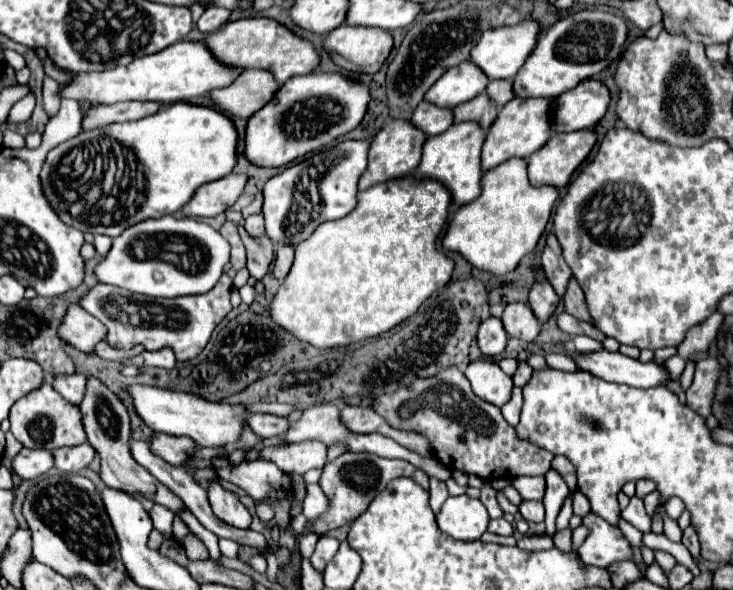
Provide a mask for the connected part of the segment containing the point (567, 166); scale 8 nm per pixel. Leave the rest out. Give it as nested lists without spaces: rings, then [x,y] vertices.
[[[596,131],[556,133],[528,159],[528,175],[532,185],[552,185],[562,189],[572,173],[586,161],[596,145]]]

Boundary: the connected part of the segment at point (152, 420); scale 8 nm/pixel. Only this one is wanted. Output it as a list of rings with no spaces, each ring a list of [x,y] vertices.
[[[130,385],[126,387],[128,395],[132,397],[134,411],[142,419],[144,425],[148,425],[156,433],[168,433],[176,437],[190,437],[200,447],[224,447],[226,443],[232,443],[240,437],[242,427],[246,425],[246,417],[250,415],[242,405],[224,405],[224,403],[212,403],[202,397],[170,391],[170,389],[158,389],[148,385]]]

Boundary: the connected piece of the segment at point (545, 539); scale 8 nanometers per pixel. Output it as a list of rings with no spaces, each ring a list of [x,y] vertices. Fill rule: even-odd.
[[[544,531],[544,533],[532,535],[532,537],[522,537],[518,541],[518,547],[526,549],[526,551],[544,551],[544,549],[552,549],[554,543],[552,543],[552,537]]]

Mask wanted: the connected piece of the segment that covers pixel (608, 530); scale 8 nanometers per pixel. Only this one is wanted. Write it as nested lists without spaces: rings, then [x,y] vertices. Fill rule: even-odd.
[[[588,513],[584,517],[584,525],[590,529],[588,539],[580,545],[580,559],[584,565],[608,567],[616,561],[632,559],[632,547],[618,527],[612,527],[596,513]]]

